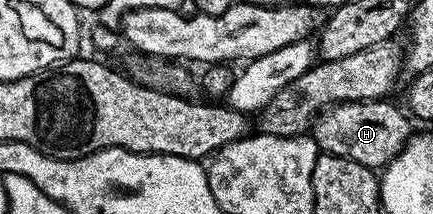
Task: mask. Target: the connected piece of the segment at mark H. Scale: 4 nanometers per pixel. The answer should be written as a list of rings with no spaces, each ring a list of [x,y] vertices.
[[[360,100],[358,104],[332,104],[313,121],[313,139],[324,153],[344,156],[372,170],[382,170],[403,151],[409,139],[409,116],[402,107],[394,108],[382,100]]]

